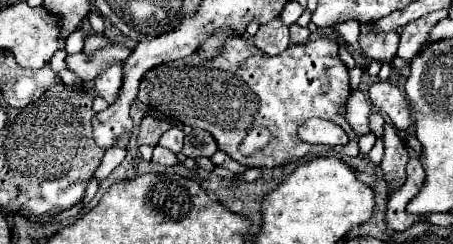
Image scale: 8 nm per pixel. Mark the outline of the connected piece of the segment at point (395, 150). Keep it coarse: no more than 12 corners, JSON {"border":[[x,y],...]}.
{"border":[[385,125],[385,157],[379,167],[389,193],[405,181],[409,151],[399,131]]}

